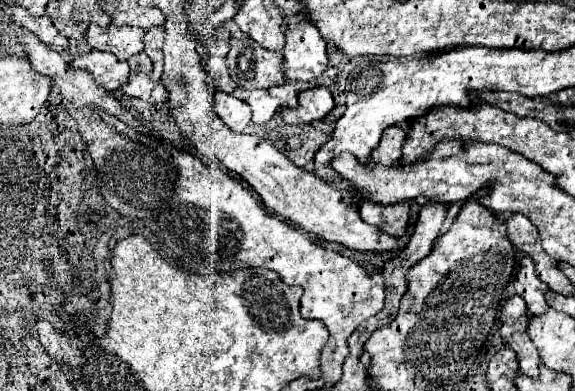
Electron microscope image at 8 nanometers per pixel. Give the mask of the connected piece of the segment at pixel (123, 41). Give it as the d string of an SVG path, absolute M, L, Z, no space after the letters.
M90 26L86 32L86 40L94 50L112 52L118 60L128 60L130 56L142 52L144 30L142 28L128 28L128 26L110 26L102 30L100 26Z

